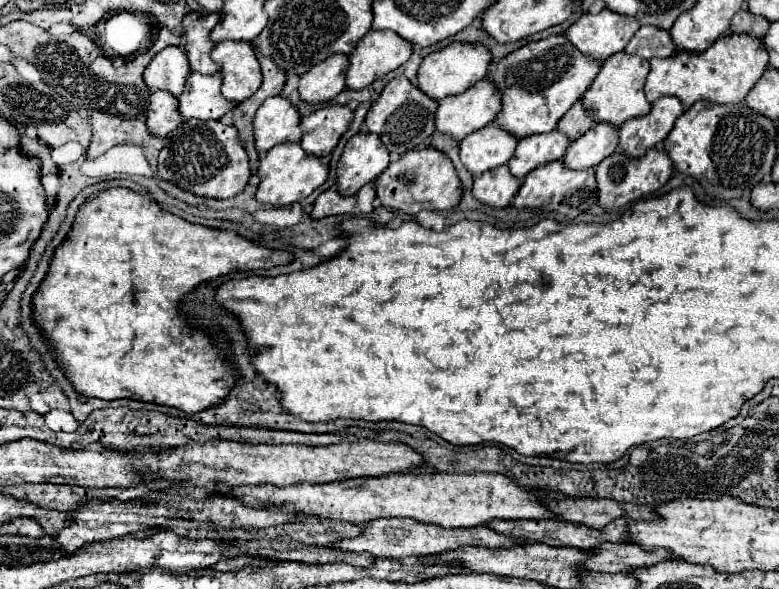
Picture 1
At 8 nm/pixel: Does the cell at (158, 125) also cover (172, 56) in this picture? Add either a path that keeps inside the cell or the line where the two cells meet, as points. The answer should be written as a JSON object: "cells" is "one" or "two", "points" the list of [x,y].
{"cells":"two","points":[[152,92],[157,92],[158,90],[168,91],[170,94],[173,94],[175,97],[178,98]]}

